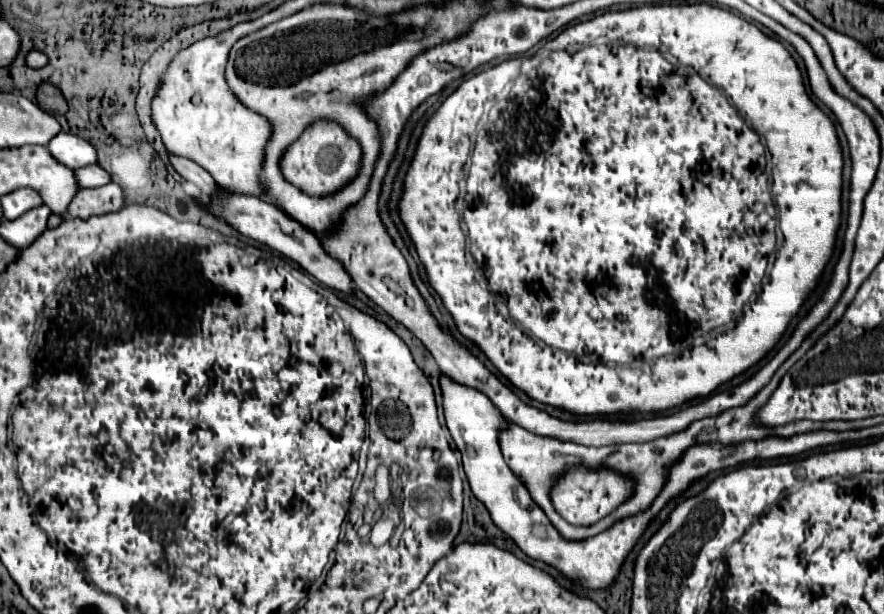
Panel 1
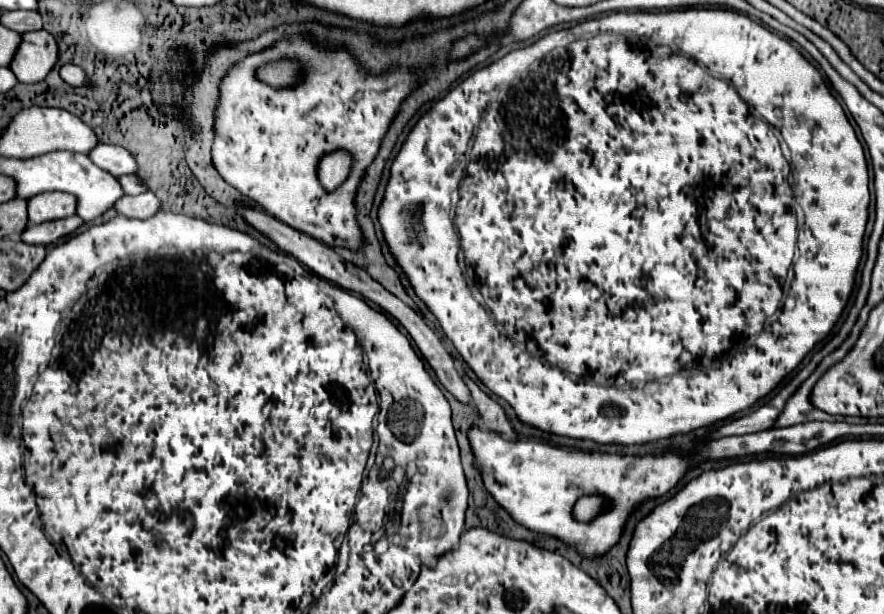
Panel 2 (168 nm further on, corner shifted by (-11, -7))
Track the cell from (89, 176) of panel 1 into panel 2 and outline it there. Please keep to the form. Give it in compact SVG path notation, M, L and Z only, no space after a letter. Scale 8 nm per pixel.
M129 174L129 176L117 176L117 182L121 184L121 188L123 188L125 194L141 194L141 192L147 190L135 174Z

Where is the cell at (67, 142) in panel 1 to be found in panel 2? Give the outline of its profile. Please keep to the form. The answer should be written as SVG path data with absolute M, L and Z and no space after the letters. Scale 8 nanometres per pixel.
M97 144L93 152L87 154L93 164L97 164L101 170L121 176L121 174L133 174L135 172L135 160L133 156L121 148L121 146L109 146L109 144Z

